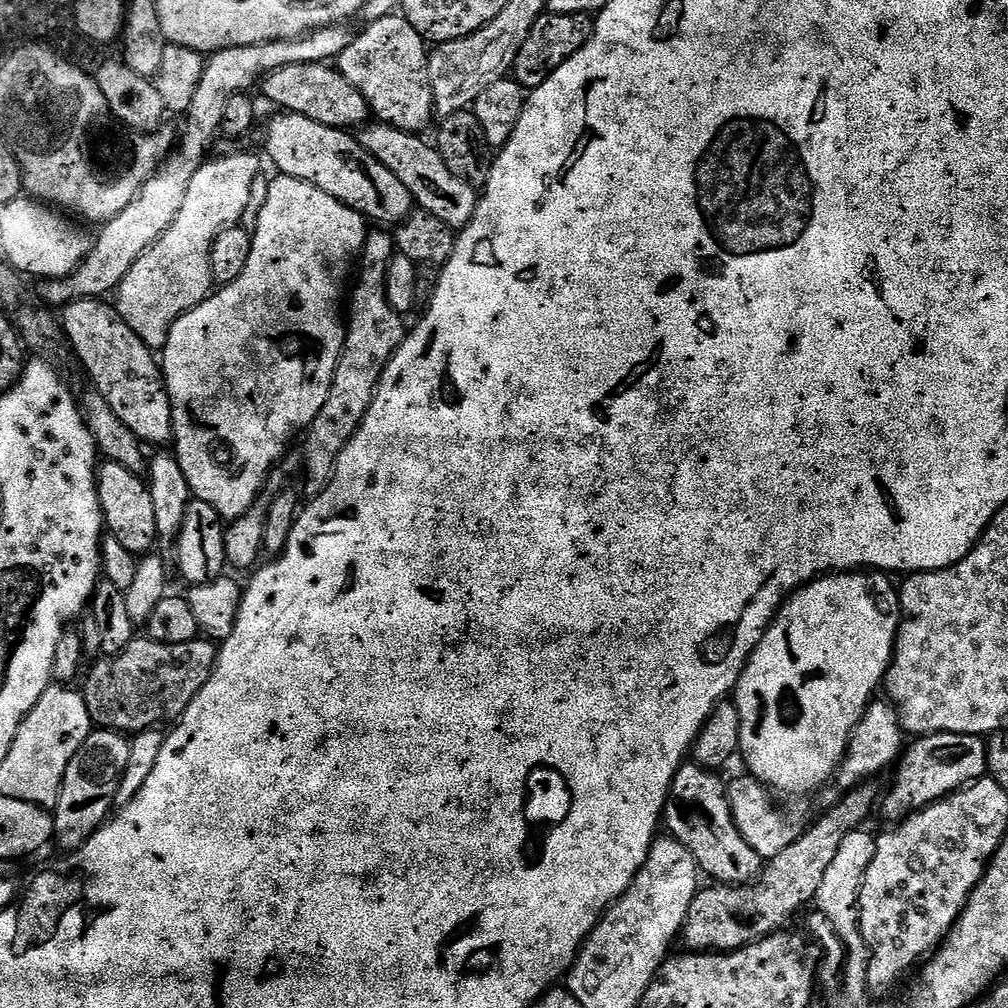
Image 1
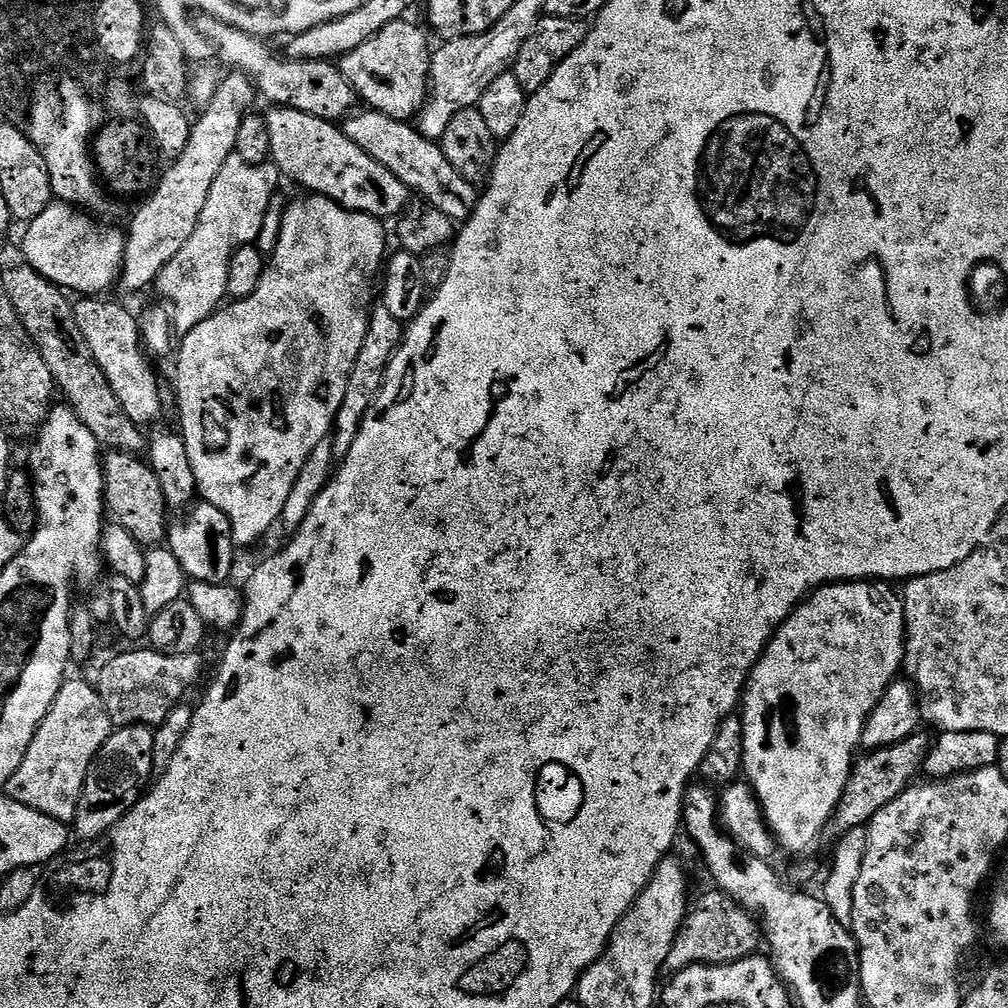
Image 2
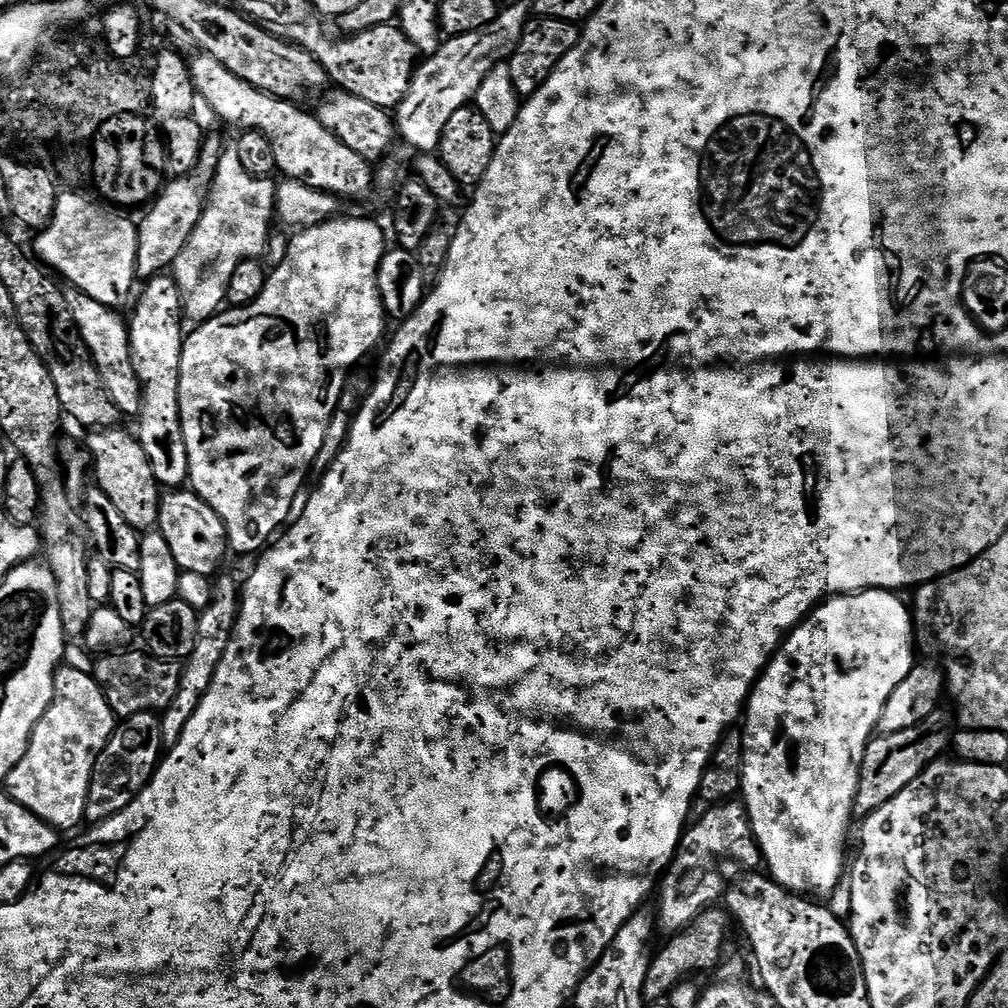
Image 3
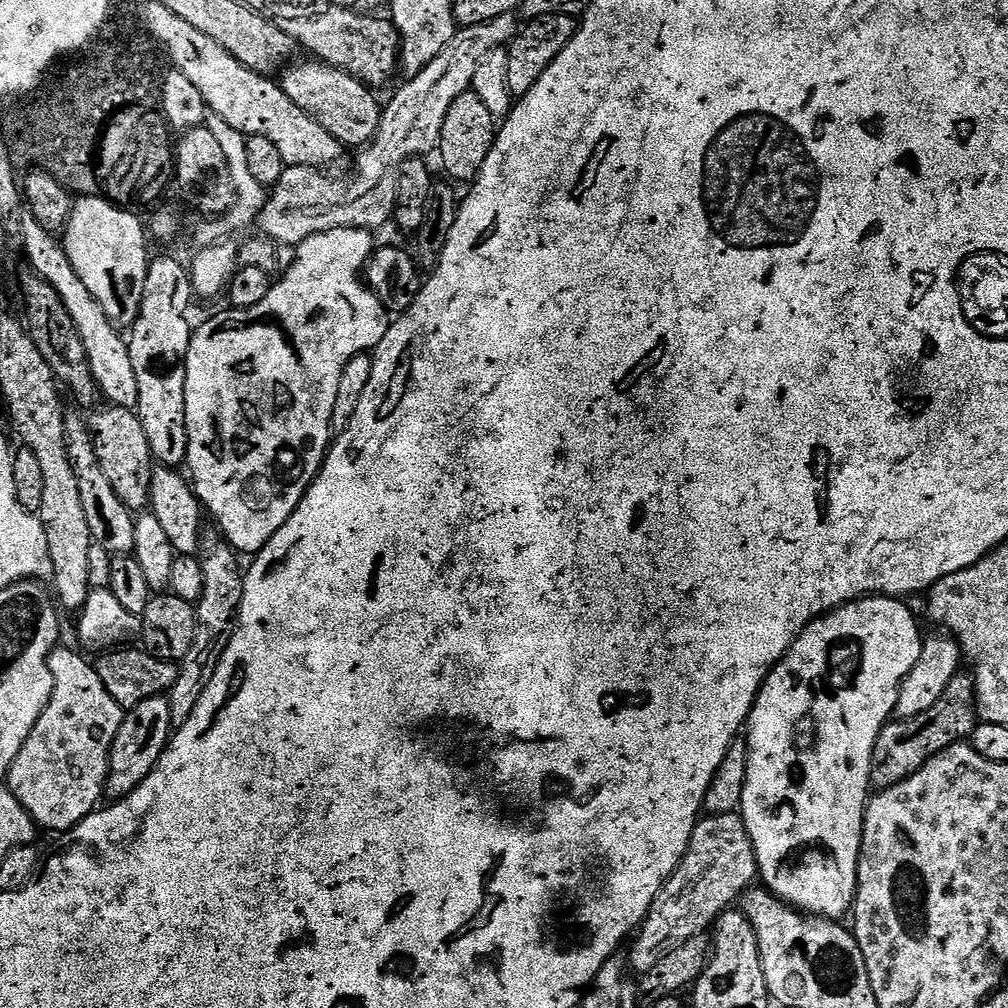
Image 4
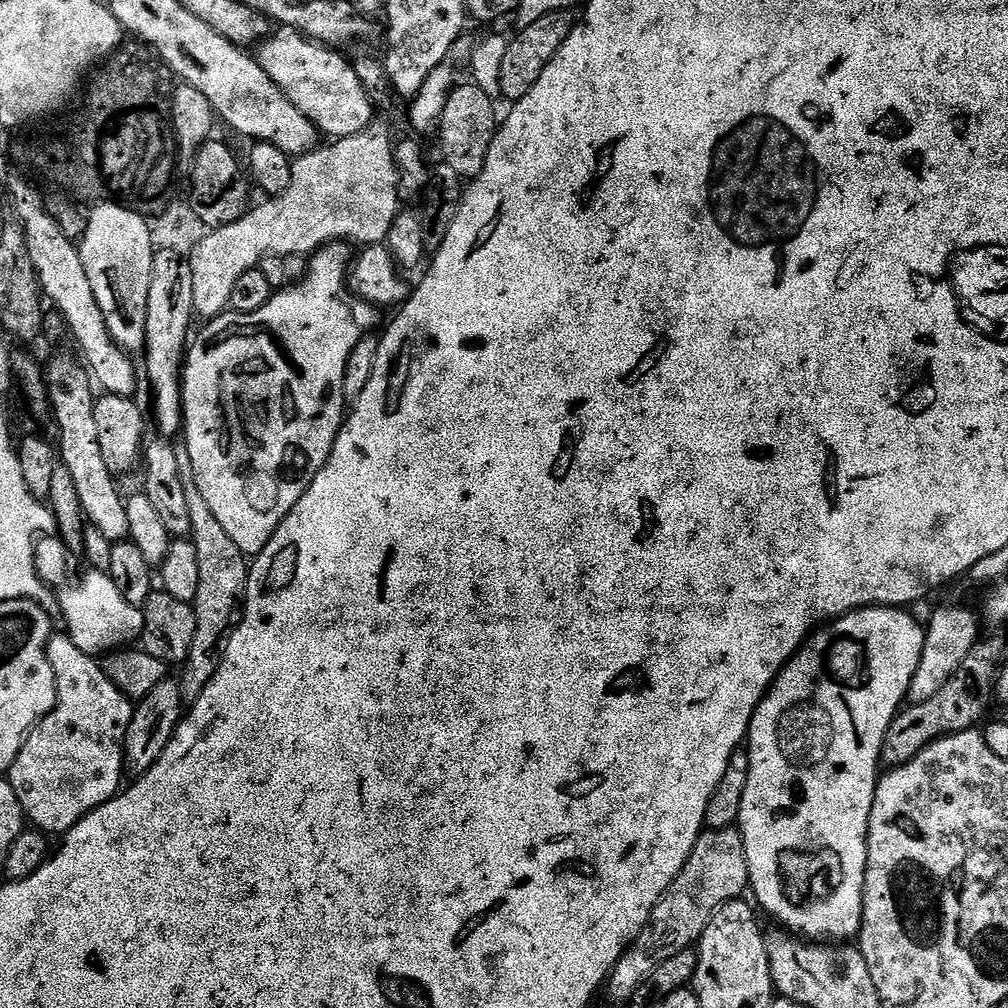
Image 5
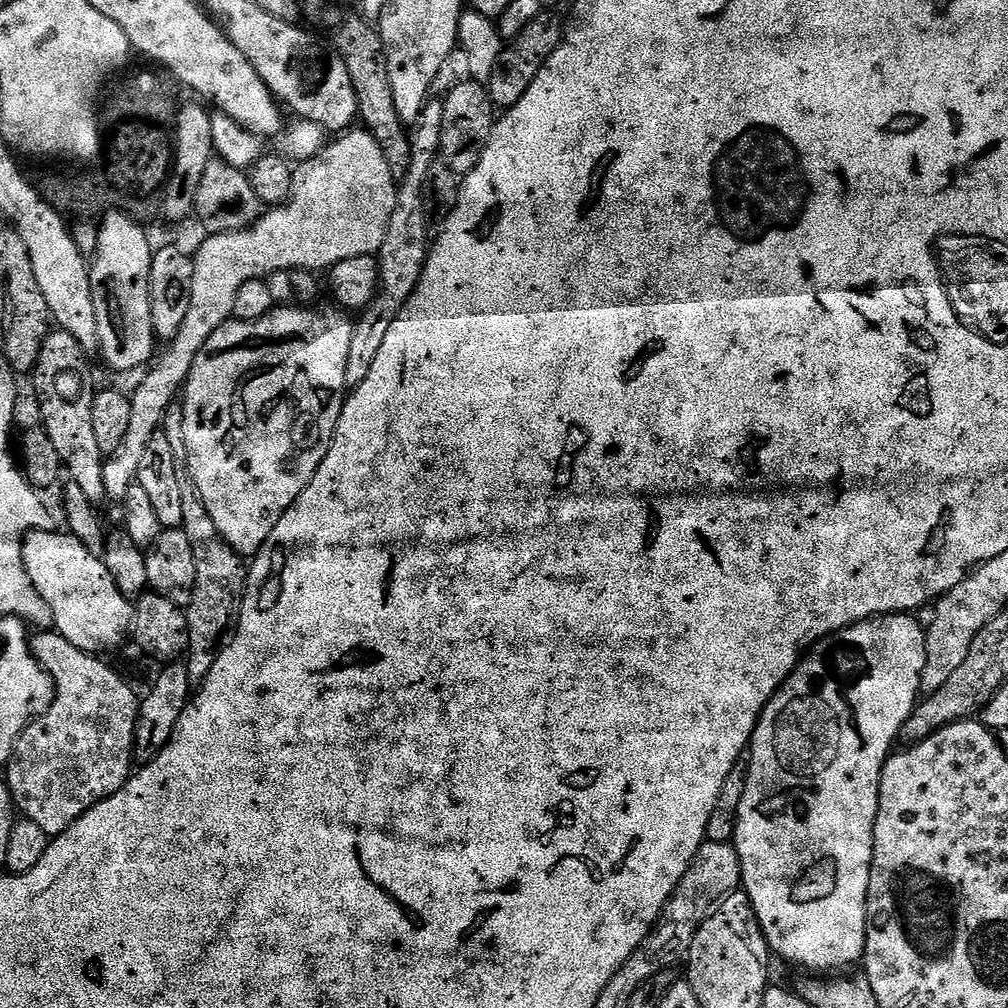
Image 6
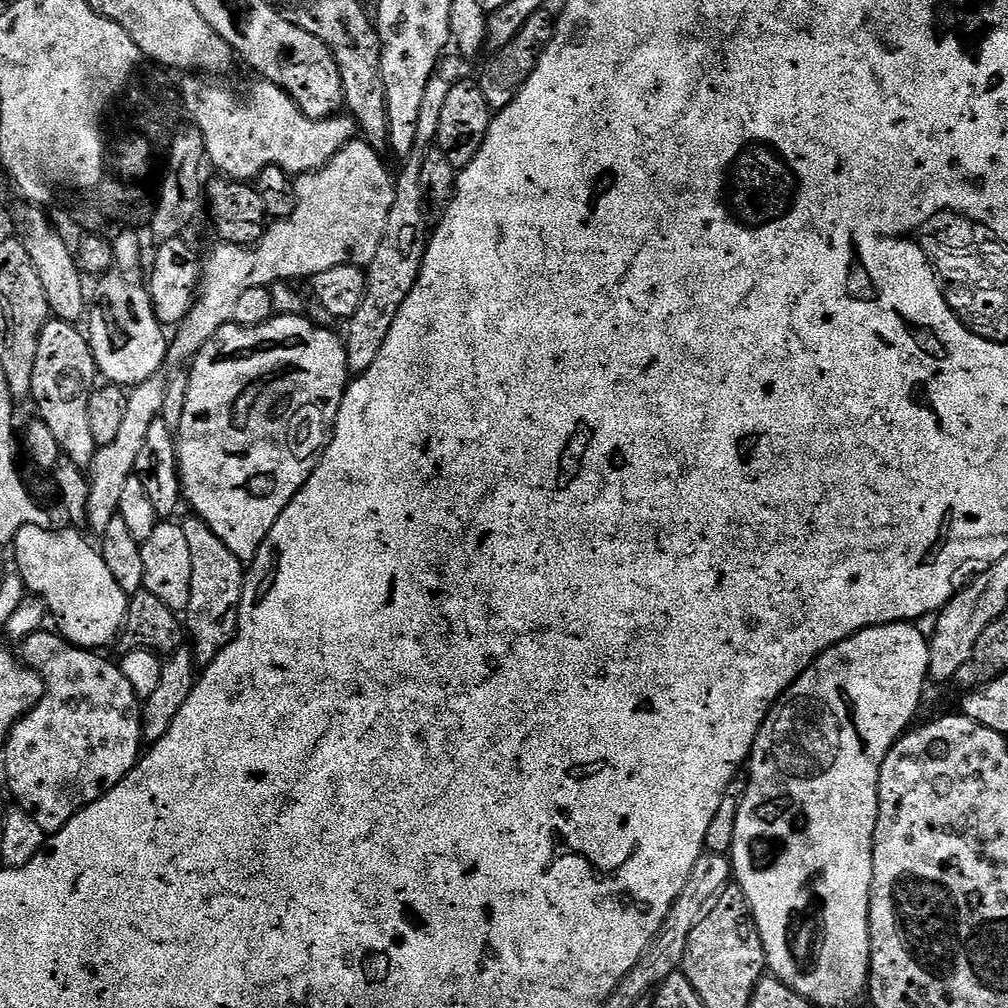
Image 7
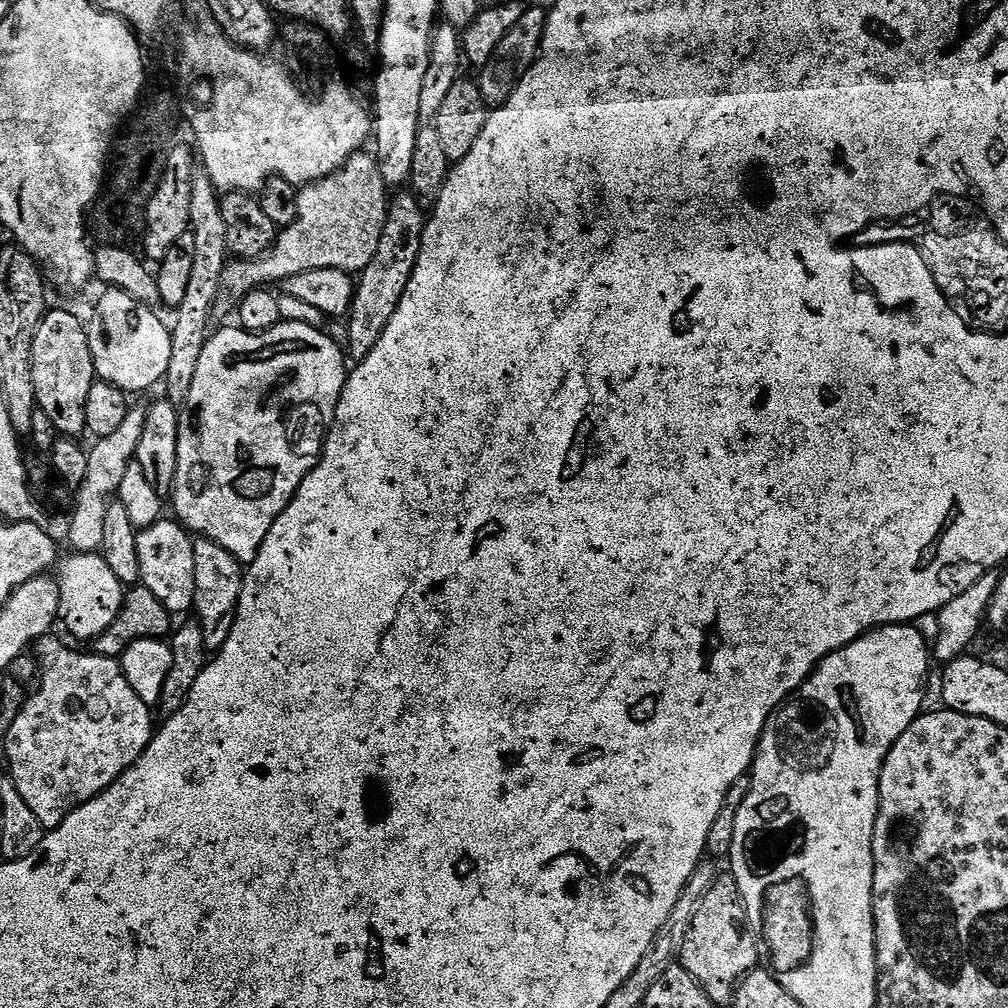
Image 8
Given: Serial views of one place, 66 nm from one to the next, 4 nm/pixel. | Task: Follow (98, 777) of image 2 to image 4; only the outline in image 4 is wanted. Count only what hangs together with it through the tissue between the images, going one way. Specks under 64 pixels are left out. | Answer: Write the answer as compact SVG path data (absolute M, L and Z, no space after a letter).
M167 695L146 698L138 706L127 709L122 726L112 743L112 753L108 755L107 795L112 795L112 798L129 796L160 761L173 731L172 706Z

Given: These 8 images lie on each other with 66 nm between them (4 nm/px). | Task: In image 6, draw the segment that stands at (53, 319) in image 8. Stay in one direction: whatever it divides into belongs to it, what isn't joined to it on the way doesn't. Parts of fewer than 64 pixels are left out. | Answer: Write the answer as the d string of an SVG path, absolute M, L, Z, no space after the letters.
M59 330L49 331L46 342L42 342L42 354L34 369L36 392L40 395L40 416L50 442L58 449L58 458L66 469L71 481L82 488L83 493L95 506L106 500L104 481L104 461L106 454L98 446L94 434L94 414L92 397L96 395L97 385L92 385L92 368L88 365L89 353L74 338L74 334Z

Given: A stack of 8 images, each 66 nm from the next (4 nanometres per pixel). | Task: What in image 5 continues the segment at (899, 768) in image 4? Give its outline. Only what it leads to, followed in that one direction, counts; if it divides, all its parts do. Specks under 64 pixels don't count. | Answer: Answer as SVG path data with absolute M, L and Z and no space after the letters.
M996 636L990 640L977 639L968 657L961 662L958 670L954 670L954 674L950 674L946 686L942 686L938 694L926 698L926 702L921 704L908 704L896 713L892 725L884 731L879 763L889 769L897 768L899 764L913 760L927 744L941 740L943 736L975 729L988 708L988 702L993 701L994 681L998 675L998 665L1003 663L1003 650L1003 642Z

